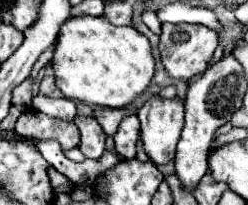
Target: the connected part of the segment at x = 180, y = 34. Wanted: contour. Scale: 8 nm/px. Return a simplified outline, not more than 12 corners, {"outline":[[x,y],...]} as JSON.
{"outline":[[163,23],[161,63],[187,81],[207,69],[217,33]]}

